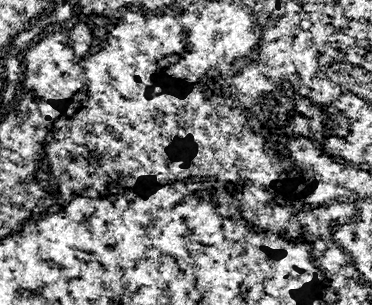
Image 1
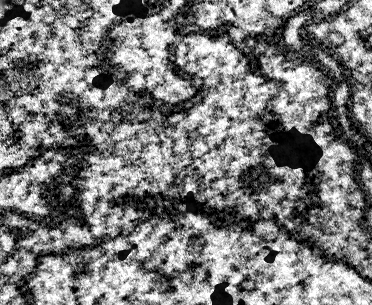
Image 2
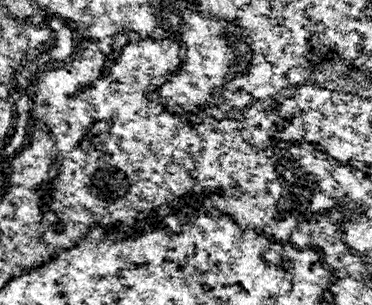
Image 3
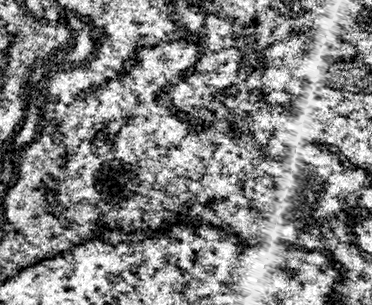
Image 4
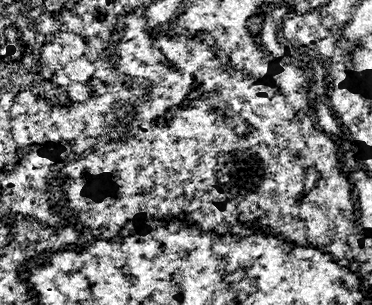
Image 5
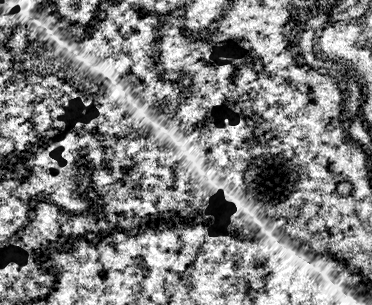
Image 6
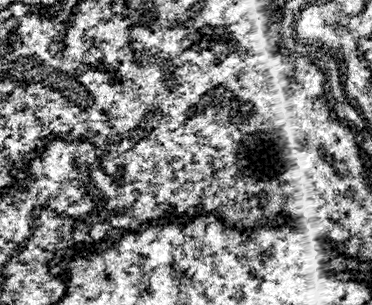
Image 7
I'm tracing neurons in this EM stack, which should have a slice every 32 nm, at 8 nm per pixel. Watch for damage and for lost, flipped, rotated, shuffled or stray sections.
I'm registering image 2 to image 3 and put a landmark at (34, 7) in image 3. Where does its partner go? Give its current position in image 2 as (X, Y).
(317, 3)

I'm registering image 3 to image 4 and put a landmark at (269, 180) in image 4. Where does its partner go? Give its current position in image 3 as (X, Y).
(260, 169)

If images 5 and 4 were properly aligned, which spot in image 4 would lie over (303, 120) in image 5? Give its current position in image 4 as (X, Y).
(53, 130)

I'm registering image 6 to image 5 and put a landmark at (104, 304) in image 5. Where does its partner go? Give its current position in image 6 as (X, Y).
(117, 293)

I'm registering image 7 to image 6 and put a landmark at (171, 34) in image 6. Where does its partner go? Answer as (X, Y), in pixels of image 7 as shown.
(144, 20)

